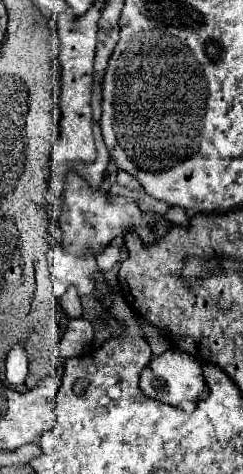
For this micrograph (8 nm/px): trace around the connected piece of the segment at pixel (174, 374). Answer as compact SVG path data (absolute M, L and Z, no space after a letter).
M171 349L171 351L165 351L159 357L153 357L153 361L149 363L149 367L145 367L145 371L141 373L139 387L151 399L163 401L167 405L173 405L173 407L179 407L187 413L192 413L194 406L196 407L195 401L205 391L205 379L203 379L203 373L201 373L201 363L197 363L191 355L185 355L185 353L179 353L179 351Z

